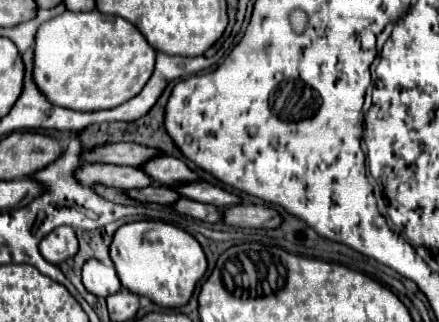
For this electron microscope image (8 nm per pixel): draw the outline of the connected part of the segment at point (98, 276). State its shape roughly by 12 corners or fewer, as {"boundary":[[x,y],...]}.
{"boundary":[[88,260],[82,284],[96,296],[118,292],[120,280],[112,266]]}

